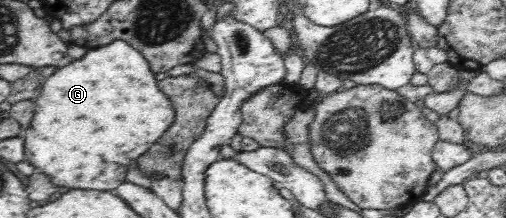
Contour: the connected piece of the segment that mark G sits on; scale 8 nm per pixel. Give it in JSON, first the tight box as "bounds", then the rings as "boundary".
{"bounds":[23,39,176,191],"boundary":[[[118,39],[110,45],[90,49],[84,59],[74,61],[47,77],[42,93],[34,99],[36,115],[30,127],[24,129],[26,133],[23,131],[26,159],[58,187],[110,191],[126,181],[128,167],[172,127],[176,109],[171,99],[160,91],[147,59],[126,41]]]}

